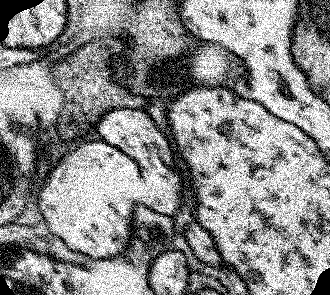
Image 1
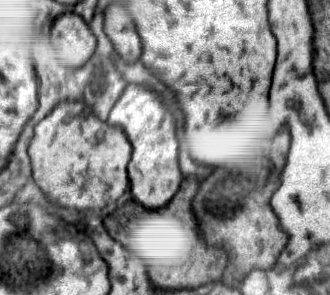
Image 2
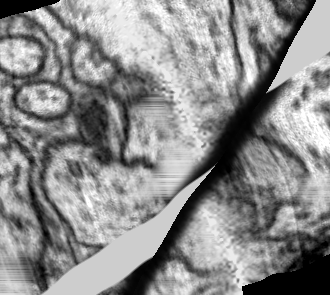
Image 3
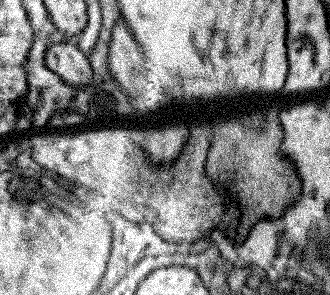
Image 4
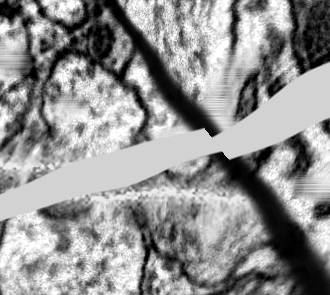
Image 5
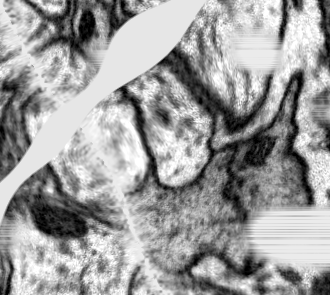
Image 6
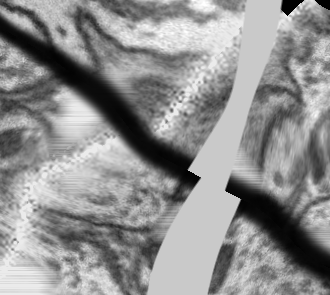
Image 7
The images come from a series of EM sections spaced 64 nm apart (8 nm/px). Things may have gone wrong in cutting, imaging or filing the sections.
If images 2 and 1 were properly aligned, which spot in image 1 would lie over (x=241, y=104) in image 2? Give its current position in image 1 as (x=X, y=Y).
(x=241, y=125)

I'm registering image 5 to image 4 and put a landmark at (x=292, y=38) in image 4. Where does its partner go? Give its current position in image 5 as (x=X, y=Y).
(x=237, y=10)

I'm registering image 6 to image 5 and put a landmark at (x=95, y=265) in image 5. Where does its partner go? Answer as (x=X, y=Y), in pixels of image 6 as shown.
(x=91, y=280)

